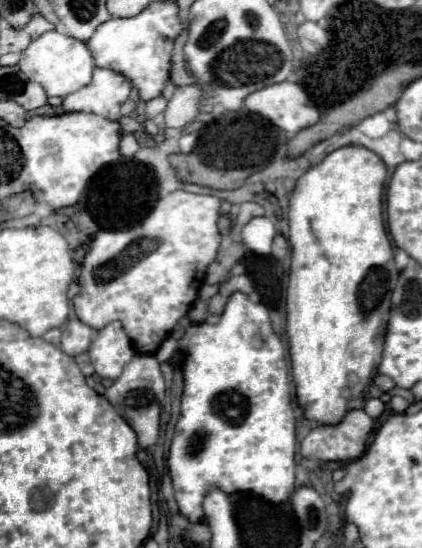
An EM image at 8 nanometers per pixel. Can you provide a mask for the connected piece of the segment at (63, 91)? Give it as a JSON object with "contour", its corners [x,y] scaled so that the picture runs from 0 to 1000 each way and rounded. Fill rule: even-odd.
{"contour":[[[137,29],[133,38],[118,38],[118,42],[128,46],[128,53],[95,64],[85,75],[66,82],[66,89],[52,97],[43,122],[52,126],[52,133],[62,133],[71,148],[95,151],[118,177],[156,177],[218,148],[218,130],[227,119],[204,78],[166,68],[161,53],[142,42]]]}

